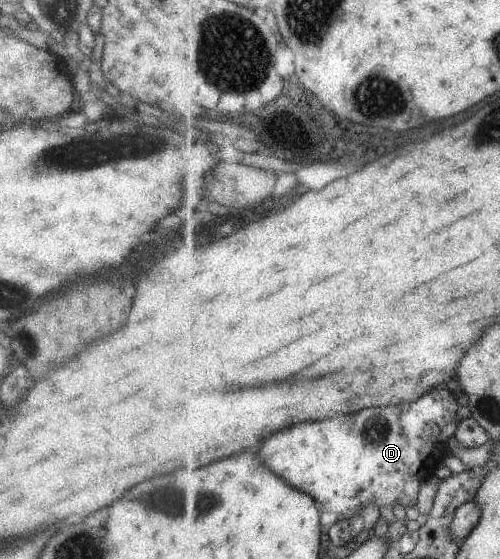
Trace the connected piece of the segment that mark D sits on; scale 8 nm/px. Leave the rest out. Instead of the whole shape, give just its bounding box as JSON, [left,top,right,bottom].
[256,385,462,520]

